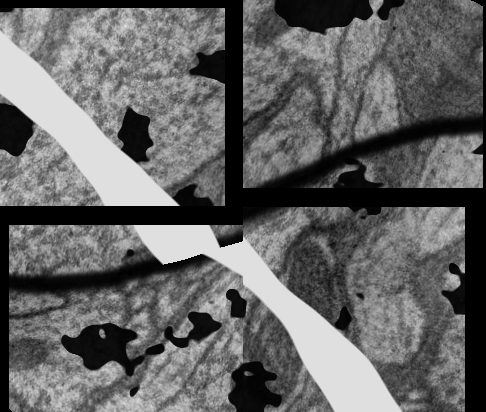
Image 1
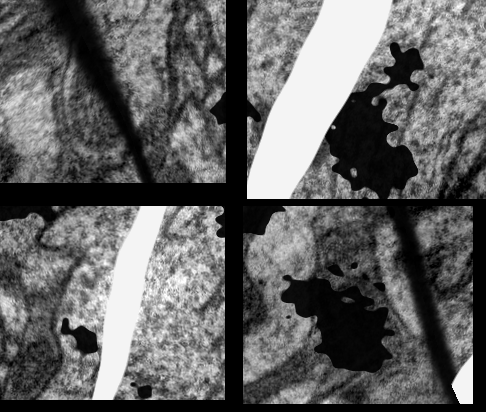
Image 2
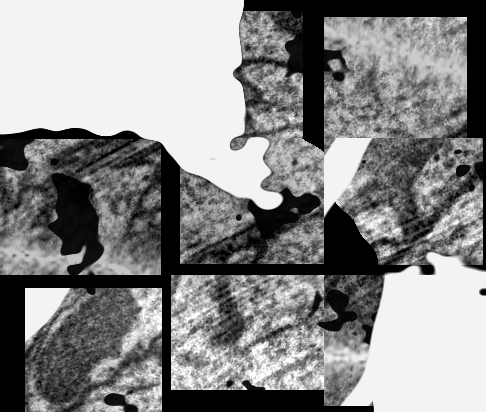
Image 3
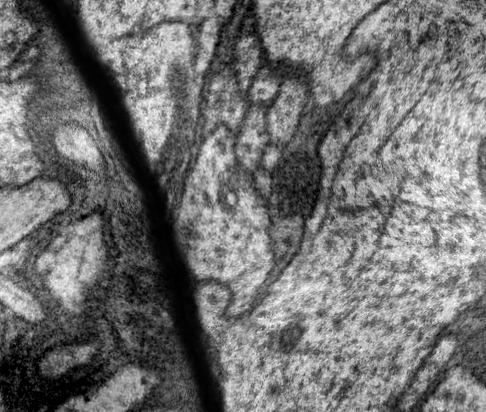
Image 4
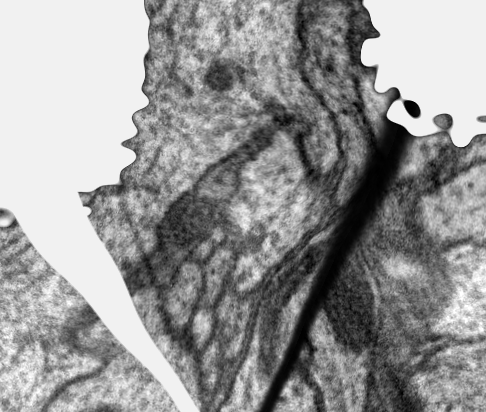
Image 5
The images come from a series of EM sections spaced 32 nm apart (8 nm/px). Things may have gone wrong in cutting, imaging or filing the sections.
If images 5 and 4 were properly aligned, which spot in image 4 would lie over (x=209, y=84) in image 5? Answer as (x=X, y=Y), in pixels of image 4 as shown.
(x=300, y=326)

